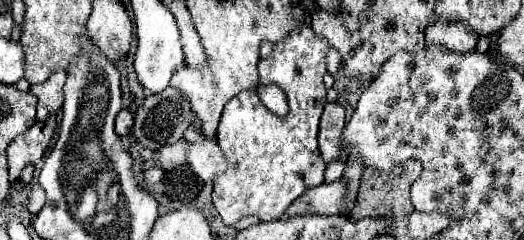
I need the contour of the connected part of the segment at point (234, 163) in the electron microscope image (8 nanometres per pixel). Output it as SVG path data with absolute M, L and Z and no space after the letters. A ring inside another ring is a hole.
M302 24L294 32L290 32L284 40L274 44L272 56L262 58L258 62L260 84L264 84L264 86L276 84L284 90L284 94L288 98L288 106L290 106L290 112L286 116L276 116L274 112L270 112L260 102L256 88L242 90L224 106L224 114L220 118L216 138L218 138L222 152L228 158L228 170L224 174L220 174L218 178L214 178L214 190L212 190L212 202L218 210L218 214L222 216L224 224L234 224L248 214L254 214L260 220L276 220L308 188L314 188L324 182L326 162L318 154L316 136L318 136L318 124L320 124L322 110L328 102L326 100L326 86L322 82L322 76L326 74L326 58L324 56L326 56L328 46L330 44L326 42L326 38L314 34L314 30L308 24Z

